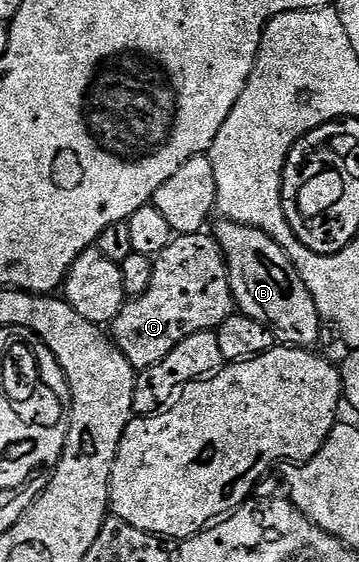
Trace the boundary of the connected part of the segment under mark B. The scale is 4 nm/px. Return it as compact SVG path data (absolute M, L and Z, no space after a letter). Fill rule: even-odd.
M222 219L212 227L214 239L220 245L222 256L226 259L226 268L230 278L230 288L234 294L237 310L243 315L260 321L274 332L275 340L292 347L317 348L318 334L324 330L322 318L318 315L316 301L312 301L312 293L308 293L308 285L300 277L294 262L288 253L272 237L265 235L260 229L249 227L243 223L234 223L231 219Z

